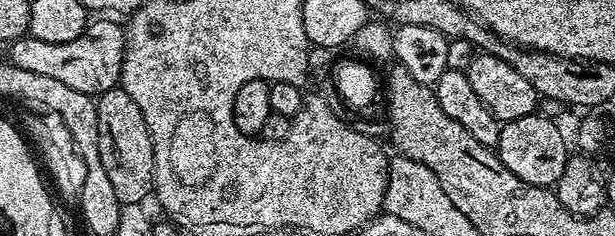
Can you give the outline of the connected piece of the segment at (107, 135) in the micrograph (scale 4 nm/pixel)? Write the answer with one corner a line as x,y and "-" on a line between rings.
122,88
98,95
95,107
97,148
101,152
101,164
105,164
105,176
109,176
120,204
142,203
143,197
147,193
150,195
155,185
155,157
145,116
141,116
141,108
133,104
133,96
129,96

